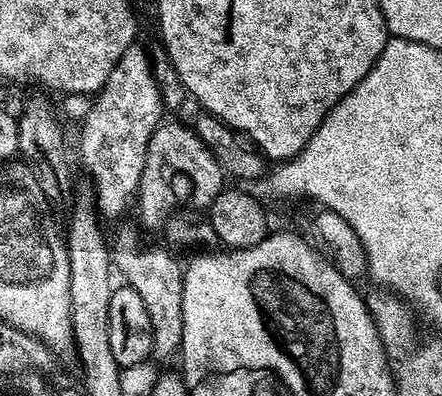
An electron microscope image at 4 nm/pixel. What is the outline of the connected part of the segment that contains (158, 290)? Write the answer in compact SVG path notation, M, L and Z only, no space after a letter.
M124 232L114 240L114 264L124 275L123 279L132 285L138 294L142 294L142 302L146 302L146 310L150 313L152 327L152 350L155 359L168 360L180 351L182 342L182 290L184 289L184 273L182 264L171 256L167 247L143 248L140 240L132 232Z

